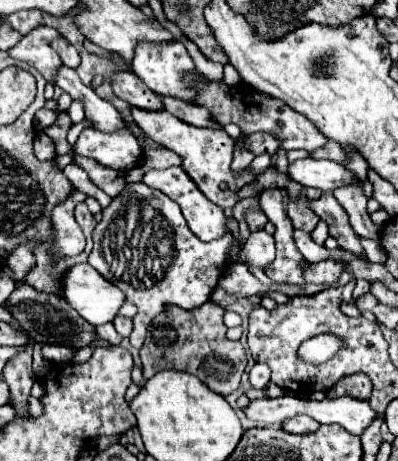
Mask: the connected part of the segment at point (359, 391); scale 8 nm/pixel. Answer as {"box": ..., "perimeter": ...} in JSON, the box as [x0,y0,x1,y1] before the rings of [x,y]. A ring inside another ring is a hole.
{"box":[325,374,371,400],"perimeter":[[[351,374],[337,382],[337,392],[334,388],[325,393],[327,398],[336,398],[338,396],[353,396],[361,400],[369,400],[371,394],[371,382],[367,374]]]}

